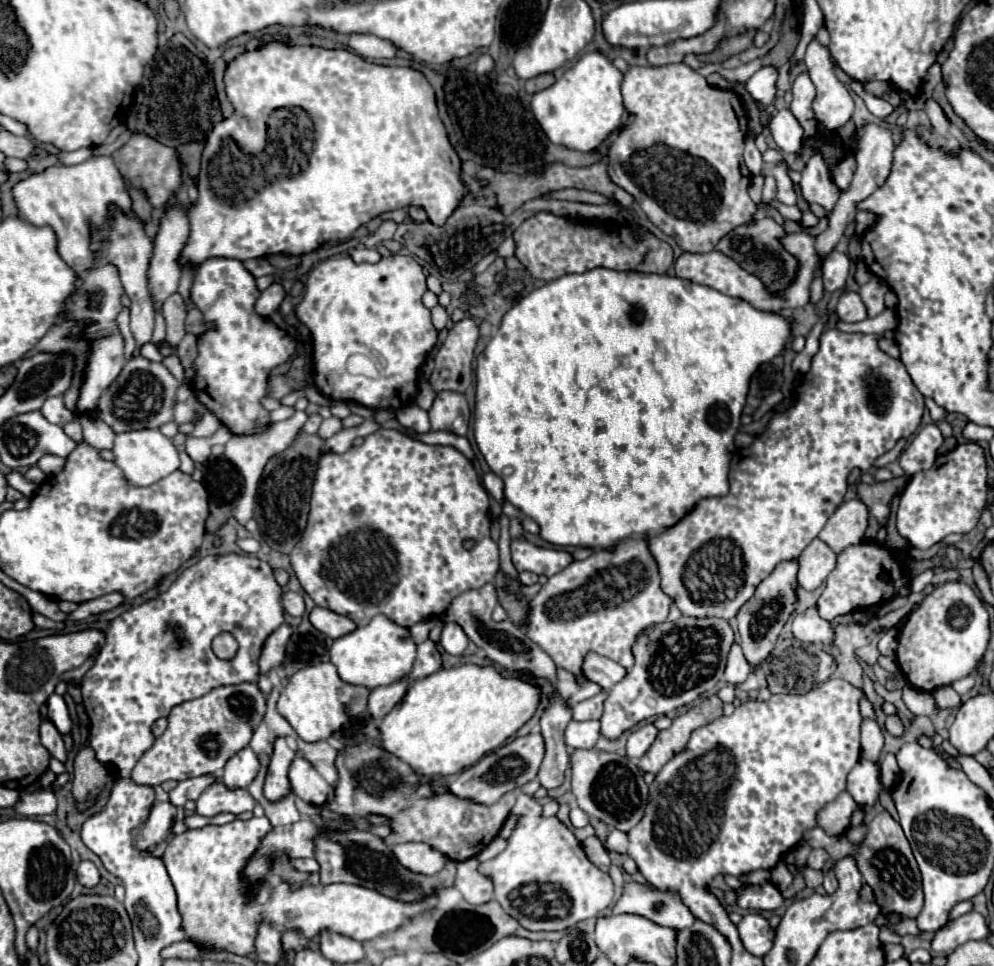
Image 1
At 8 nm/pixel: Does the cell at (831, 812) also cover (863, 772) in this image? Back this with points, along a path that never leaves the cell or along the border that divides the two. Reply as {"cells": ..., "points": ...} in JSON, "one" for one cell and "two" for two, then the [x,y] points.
{"cells":"two","points":[[847,792],[850,795],[852,795],[852,797],[856,800],[856,803],[860,804],[858,810],[856,812],[853,812],[851,818],[851,828]]}

